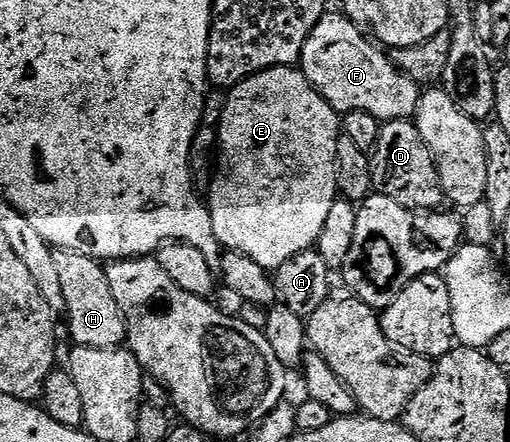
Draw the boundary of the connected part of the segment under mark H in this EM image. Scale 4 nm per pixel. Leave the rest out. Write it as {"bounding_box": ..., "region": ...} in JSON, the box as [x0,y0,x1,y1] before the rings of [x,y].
{"bounding_box":[56,251,127,351],"region":[[[59,251],[56,254],[57,274],[61,280],[61,297],[65,297],[65,320],[71,343],[76,347],[88,347],[114,351],[127,342],[127,322],[109,289],[107,267],[100,260],[77,255],[73,251]]]}

